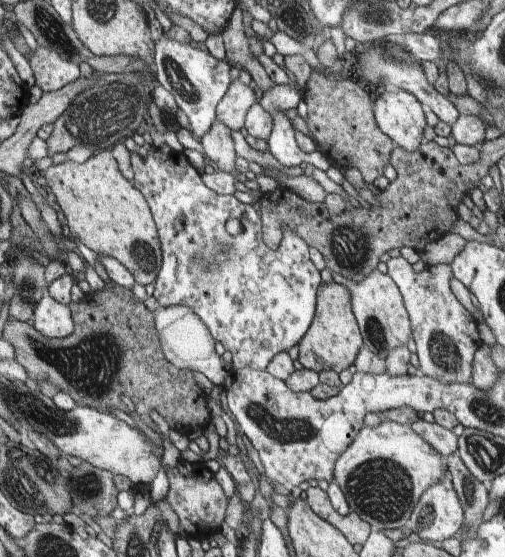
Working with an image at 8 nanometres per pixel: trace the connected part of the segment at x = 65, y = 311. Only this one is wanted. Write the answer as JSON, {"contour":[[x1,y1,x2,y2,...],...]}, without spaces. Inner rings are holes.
{"contour":[[48,294,38,300,38,305,34,306,34,330,42,334,44,338,65,338,74,333,73,314,68,305,56,302]]}

